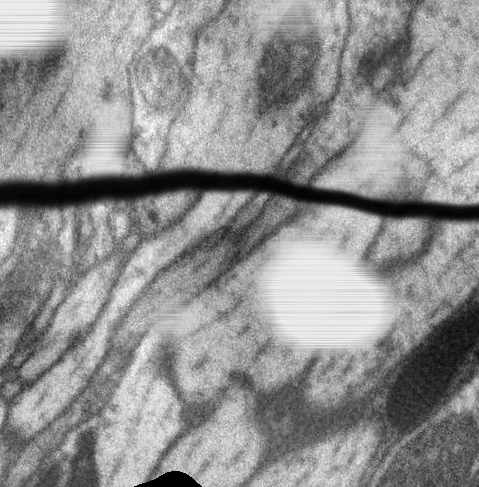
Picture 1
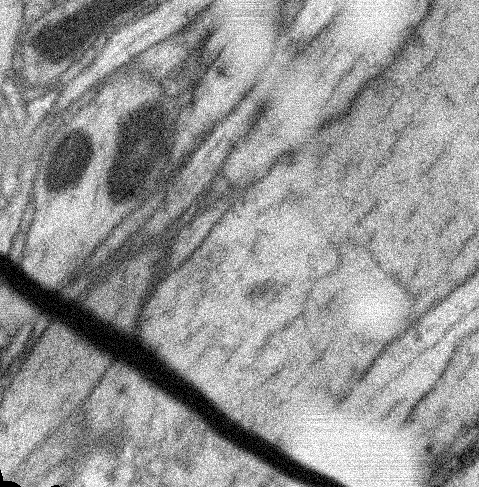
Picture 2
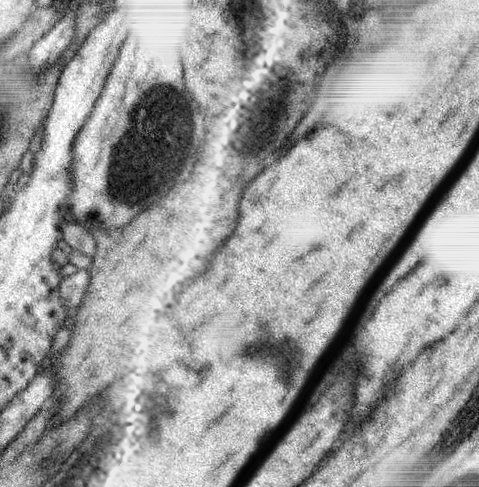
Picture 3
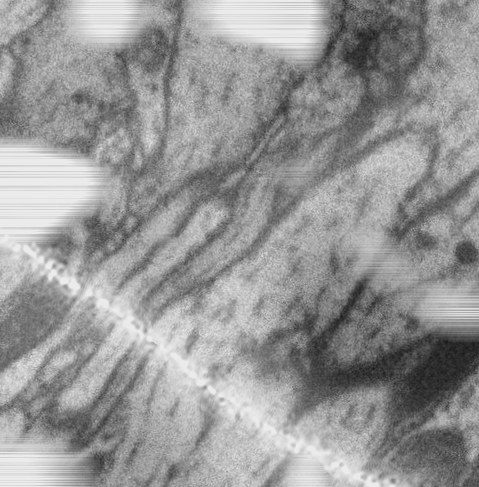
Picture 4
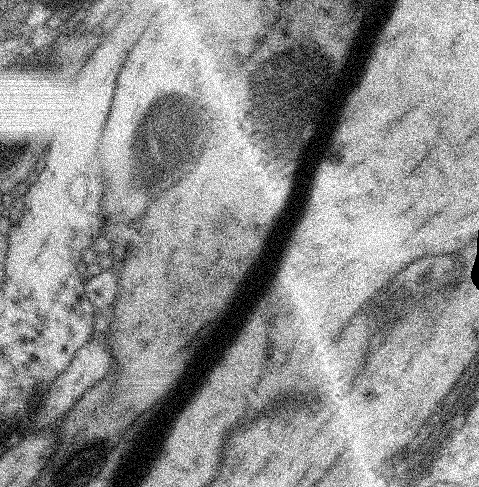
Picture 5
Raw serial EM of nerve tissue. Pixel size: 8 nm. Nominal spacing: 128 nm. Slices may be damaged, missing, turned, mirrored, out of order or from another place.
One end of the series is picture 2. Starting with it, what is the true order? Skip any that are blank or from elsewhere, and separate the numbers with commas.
2, 3, 5, 1, 4

